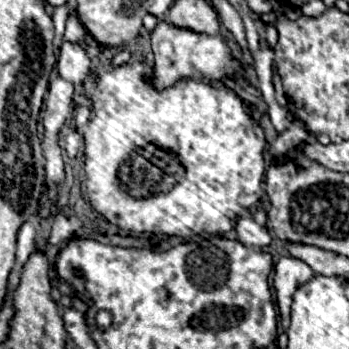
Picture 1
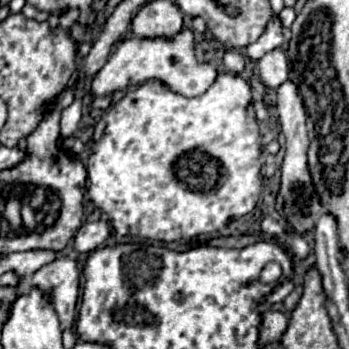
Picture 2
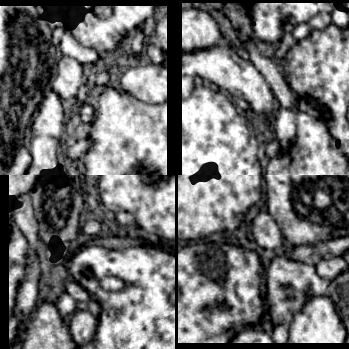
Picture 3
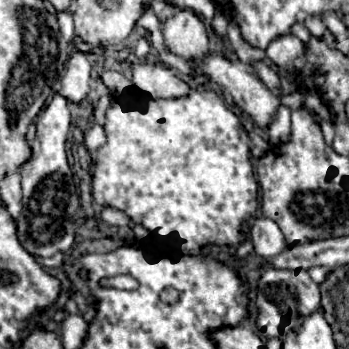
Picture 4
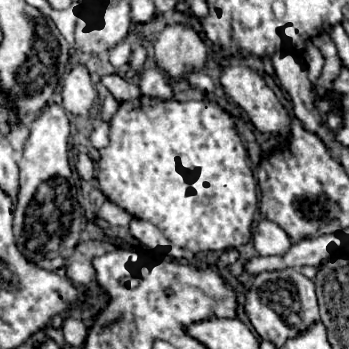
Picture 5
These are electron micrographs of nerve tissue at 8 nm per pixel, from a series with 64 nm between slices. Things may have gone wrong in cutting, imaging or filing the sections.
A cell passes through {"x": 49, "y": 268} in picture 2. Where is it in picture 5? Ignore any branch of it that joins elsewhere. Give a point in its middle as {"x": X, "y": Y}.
{"x": 282, "y": 304}

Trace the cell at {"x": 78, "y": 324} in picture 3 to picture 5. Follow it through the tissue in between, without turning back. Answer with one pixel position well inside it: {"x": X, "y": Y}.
{"x": 76, "y": 332}

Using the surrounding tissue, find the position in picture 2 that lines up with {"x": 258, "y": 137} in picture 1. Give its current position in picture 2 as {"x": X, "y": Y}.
{"x": 90, "y": 137}

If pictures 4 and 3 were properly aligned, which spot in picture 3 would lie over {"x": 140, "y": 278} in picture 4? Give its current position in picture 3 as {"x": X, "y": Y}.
{"x": 149, "y": 278}

